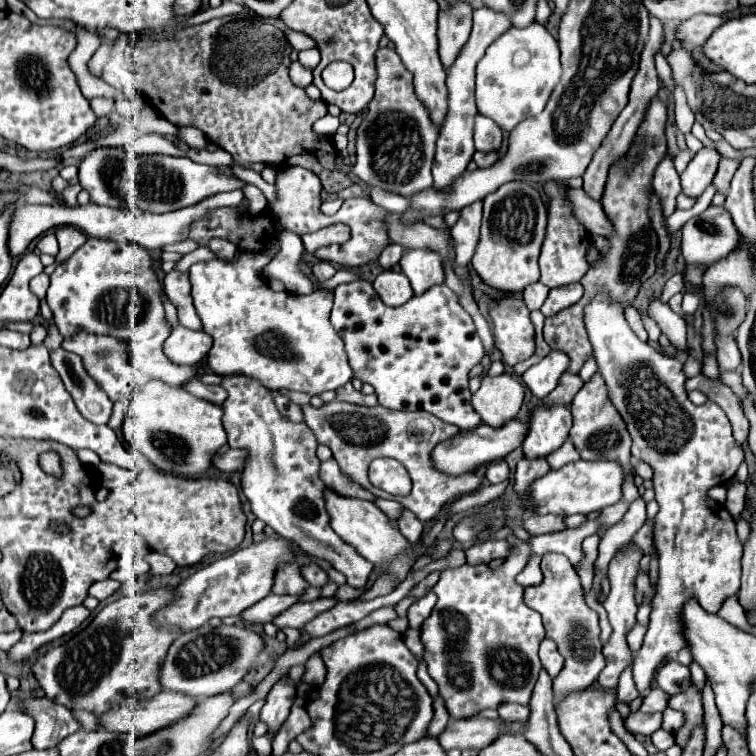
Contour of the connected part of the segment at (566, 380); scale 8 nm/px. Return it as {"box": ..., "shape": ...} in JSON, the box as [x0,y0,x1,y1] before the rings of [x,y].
{"box":[542,372,582,406],"shape":[[[566,372],[562,378],[560,378],[560,382],[558,382],[558,386],[556,386],[556,390],[552,390],[550,392],[550,396],[546,396],[542,402],[546,402],[546,404],[564,404],[564,406],[570,406],[572,404],[572,398],[576,396],[576,392],[582,388],[582,378],[578,376],[578,374],[572,374],[572,372]]]}

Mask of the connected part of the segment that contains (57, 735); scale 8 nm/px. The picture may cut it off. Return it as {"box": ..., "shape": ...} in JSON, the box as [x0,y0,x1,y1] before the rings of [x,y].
{"box":[18,698,80,750],"shape":[[[22,698],[18,700],[18,708],[34,718],[34,734],[32,734],[32,748],[44,750],[54,748],[60,744],[62,738],[70,736],[80,728],[74,720],[72,712],[62,704],[52,702],[50,698]]]}

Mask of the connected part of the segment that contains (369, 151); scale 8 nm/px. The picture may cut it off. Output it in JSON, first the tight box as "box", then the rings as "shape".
{"box":[342,48,438,198],"shape":[[[382,48],[376,52],[376,72],[376,94],[356,130],[356,164],[342,171],[356,174],[370,186],[410,198],[432,186],[430,168],[434,162],[438,126],[430,118],[430,110],[418,100],[412,74],[404,68],[394,50]]]}

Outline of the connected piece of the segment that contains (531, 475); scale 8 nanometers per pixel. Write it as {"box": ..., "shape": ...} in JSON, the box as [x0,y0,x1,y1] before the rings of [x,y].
{"box":[514,458,550,498],"shape":[[[522,458],[516,464],[516,484],[514,484],[514,490],[518,492],[518,496],[526,498],[526,490],[530,486],[530,482],[534,482],[540,476],[544,476],[548,470],[550,470],[550,464],[546,462],[546,458],[534,458],[534,460]]]}

